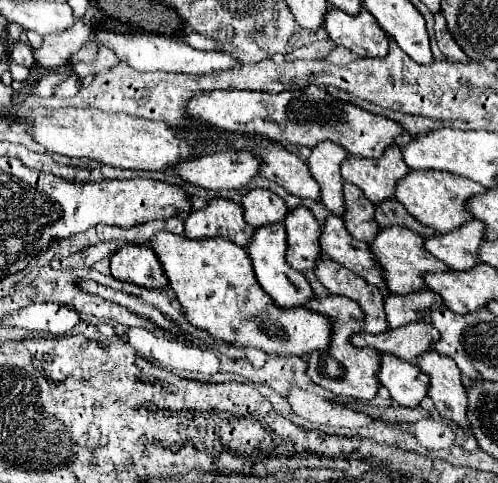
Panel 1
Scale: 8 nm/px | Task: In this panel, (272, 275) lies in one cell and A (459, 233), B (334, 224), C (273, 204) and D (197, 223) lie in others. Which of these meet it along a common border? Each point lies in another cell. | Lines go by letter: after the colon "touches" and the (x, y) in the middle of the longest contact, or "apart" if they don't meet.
A: apart
B: apart
C: touches (267, 223)
D: touches (249, 237)

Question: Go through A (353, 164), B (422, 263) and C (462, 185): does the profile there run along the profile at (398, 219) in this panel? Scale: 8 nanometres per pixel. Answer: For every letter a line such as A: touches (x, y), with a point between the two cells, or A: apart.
A: touches (383, 199)
B: touches (404, 227)
C: touches (412, 215)

